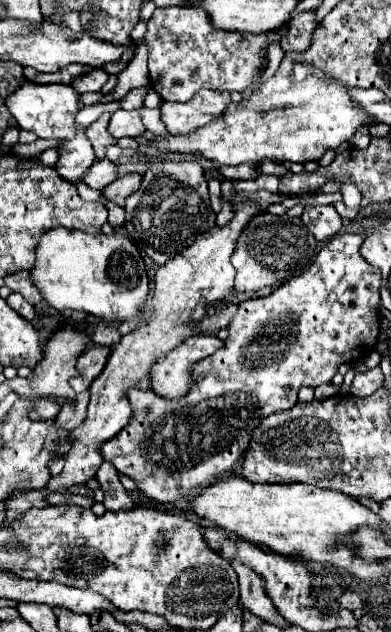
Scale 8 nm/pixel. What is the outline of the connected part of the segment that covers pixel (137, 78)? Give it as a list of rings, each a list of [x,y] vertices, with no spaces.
[[[138,43],[138,51],[134,55],[134,59],[128,63],[128,67],[118,75],[118,83],[116,87],[104,95],[98,103],[110,103],[110,101],[118,101],[122,99],[128,91],[136,89],[136,87],[144,87],[150,83],[150,75],[148,75],[148,67],[146,67],[146,47],[144,43]]]

